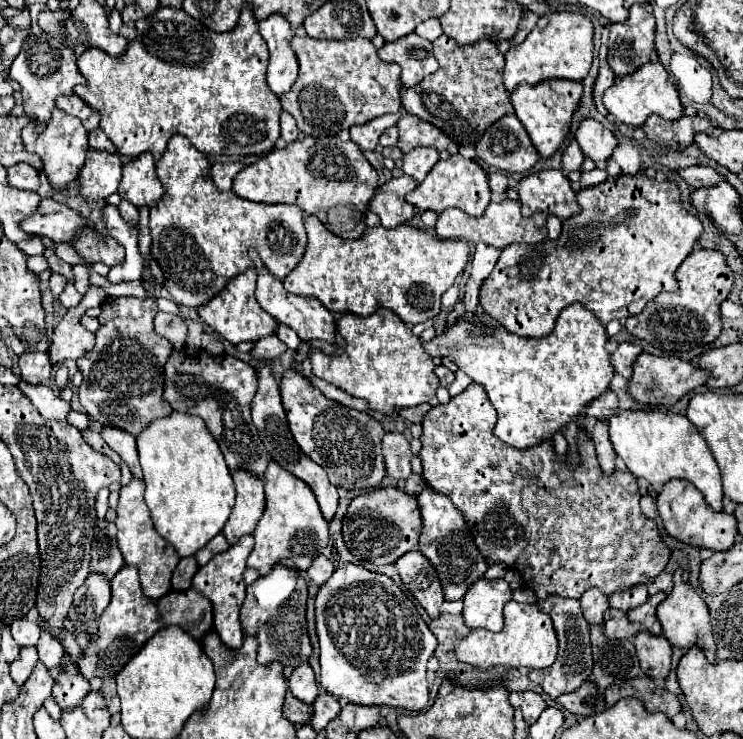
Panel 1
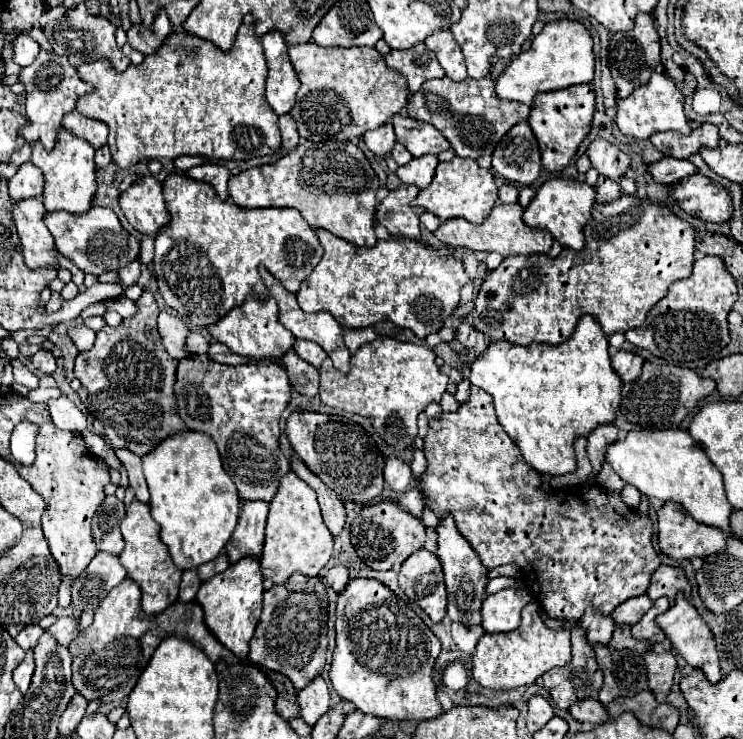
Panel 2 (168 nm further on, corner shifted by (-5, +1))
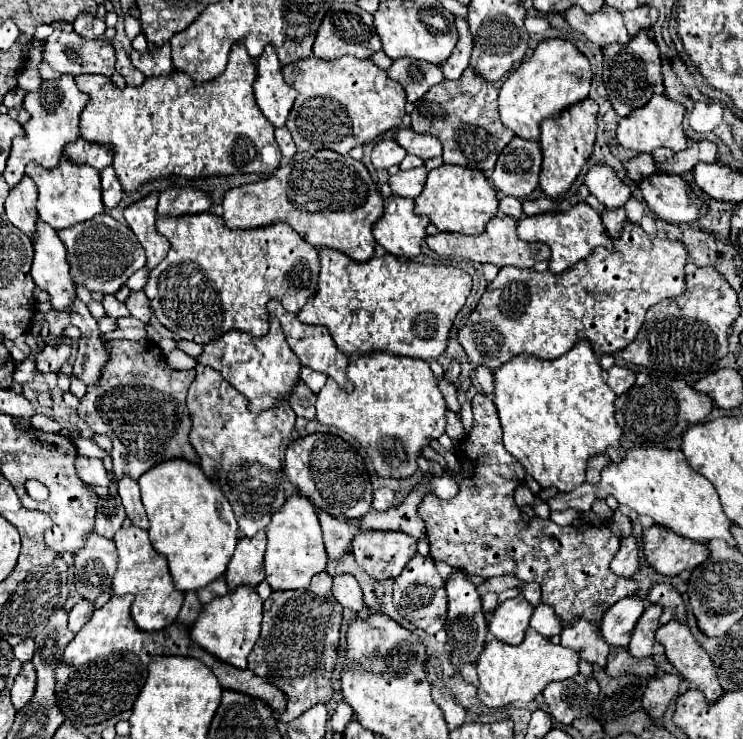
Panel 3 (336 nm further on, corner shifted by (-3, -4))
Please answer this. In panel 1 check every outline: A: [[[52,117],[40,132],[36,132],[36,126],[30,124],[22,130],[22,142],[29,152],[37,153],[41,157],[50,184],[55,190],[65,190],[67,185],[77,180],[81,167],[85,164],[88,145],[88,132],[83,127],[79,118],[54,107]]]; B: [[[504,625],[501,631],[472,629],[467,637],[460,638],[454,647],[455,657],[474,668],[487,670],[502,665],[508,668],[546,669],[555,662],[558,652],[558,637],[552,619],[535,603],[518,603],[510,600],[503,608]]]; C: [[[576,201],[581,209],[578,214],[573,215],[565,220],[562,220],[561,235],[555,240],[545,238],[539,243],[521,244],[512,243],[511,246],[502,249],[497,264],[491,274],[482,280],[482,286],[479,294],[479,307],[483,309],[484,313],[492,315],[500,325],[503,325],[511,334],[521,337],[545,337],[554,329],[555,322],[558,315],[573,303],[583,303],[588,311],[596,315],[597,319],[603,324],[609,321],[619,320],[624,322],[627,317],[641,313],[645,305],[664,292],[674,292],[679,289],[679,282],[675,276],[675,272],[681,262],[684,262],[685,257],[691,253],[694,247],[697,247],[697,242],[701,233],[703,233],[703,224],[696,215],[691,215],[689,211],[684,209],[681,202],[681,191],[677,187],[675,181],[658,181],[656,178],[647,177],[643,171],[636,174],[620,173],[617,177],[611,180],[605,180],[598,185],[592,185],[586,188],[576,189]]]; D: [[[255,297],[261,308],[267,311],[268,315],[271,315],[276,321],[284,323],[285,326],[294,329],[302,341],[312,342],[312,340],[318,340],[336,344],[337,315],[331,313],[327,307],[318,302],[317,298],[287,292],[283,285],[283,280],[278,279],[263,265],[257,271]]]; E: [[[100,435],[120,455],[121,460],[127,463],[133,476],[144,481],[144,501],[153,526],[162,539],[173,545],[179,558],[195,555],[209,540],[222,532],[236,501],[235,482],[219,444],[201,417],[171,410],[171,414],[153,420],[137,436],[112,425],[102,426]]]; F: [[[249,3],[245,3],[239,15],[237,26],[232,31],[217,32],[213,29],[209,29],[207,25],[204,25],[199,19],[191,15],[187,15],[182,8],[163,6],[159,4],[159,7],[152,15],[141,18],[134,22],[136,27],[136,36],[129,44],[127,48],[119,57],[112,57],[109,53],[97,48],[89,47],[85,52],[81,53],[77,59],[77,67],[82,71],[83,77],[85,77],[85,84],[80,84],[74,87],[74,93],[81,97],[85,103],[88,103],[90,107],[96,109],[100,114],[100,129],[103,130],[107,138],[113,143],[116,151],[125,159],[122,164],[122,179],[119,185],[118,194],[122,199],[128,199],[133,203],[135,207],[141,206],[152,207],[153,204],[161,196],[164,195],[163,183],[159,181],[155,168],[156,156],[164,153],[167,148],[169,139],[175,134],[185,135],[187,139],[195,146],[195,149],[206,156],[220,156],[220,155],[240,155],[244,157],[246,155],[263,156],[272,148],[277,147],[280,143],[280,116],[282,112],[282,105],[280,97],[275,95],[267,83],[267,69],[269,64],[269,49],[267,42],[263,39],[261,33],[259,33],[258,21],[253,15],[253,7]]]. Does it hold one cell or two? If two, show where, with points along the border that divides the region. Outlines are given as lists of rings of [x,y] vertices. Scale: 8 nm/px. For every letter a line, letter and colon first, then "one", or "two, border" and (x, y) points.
A: one
B: one
C: one
D: one
E: two, border (136, 436), (136, 451), (142, 478)
F: two, border (155, 156), (151, 152), (144, 152), (127, 159)

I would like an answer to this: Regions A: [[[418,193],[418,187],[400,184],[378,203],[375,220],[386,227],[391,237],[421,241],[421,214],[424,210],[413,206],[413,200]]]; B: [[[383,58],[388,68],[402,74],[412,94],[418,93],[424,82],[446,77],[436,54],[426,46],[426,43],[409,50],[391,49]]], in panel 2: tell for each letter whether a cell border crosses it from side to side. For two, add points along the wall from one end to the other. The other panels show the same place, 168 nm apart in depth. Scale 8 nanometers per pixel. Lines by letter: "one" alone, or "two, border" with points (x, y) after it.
A: one
B: one

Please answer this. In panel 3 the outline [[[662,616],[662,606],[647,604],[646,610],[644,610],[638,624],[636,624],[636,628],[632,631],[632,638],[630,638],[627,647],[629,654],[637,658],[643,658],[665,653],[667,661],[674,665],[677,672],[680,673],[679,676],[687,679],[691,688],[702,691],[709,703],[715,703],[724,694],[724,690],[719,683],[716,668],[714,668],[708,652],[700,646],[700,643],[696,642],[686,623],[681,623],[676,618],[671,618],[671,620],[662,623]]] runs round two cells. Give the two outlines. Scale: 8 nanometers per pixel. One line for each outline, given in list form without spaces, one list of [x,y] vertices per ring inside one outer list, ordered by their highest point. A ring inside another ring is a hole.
[[[647,604],[646,610],[640,617],[636,628],[632,631],[629,640],[629,654],[637,658],[656,656],[664,654],[662,644],[655,638],[655,632],[662,624],[663,607],[658,604]]]
[[[671,618],[671,620],[662,623],[656,629],[655,638],[664,647],[667,661],[674,665],[677,672],[680,673],[679,676],[687,679],[690,682],[691,688],[702,691],[709,703],[715,703],[724,694],[724,690],[718,680],[716,668],[713,666],[708,652],[704,650],[704,647],[700,646],[700,643],[696,642],[686,623],[681,623],[678,619]]]

